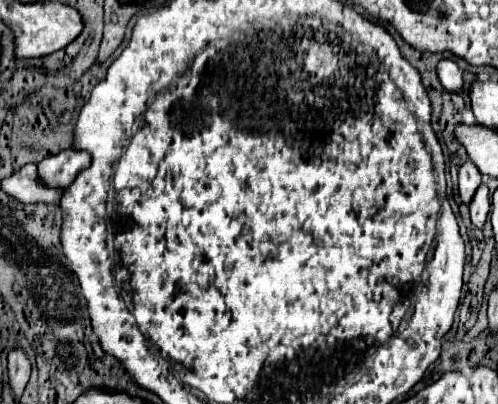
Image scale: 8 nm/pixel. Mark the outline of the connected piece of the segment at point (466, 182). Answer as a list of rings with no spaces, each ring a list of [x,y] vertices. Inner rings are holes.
[[[465,161],[459,169],[459,195],[463,199],[463,203],[469,203],[473,193],[477,191],[477,187],[481,185],[481,175],[479,169],[475,167],[475,163]]]

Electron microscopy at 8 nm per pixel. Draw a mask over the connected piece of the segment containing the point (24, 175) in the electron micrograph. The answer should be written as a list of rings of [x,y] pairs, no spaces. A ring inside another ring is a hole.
[[[31,163],[15,171],[11,177],[3,179],[1,189],[21,203],[47,203],[47,205],[59,205],[65,193],[63,189],[49,187],[47,183],[43,183],[37,173],[37,165]]]

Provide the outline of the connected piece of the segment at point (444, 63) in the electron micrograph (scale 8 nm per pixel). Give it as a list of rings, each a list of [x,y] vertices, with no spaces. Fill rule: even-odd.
[[[441,59],[437,63],[437,75],[439,75],[441,85],[447,91],[453,91],[453,93],[459,93],[461,91],[461,87],[463,87],[461,69],[459,69],[459,65],[453,59]]]

